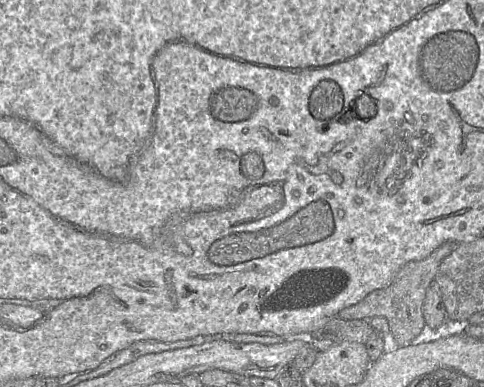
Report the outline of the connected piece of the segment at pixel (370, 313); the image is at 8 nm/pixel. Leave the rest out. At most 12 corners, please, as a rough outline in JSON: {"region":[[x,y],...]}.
{"region":[[445,242],[405,264],[391,284],[342,309],[343,320],[384,317],[389,345],[427,330],[426,291],[459,243]]}

